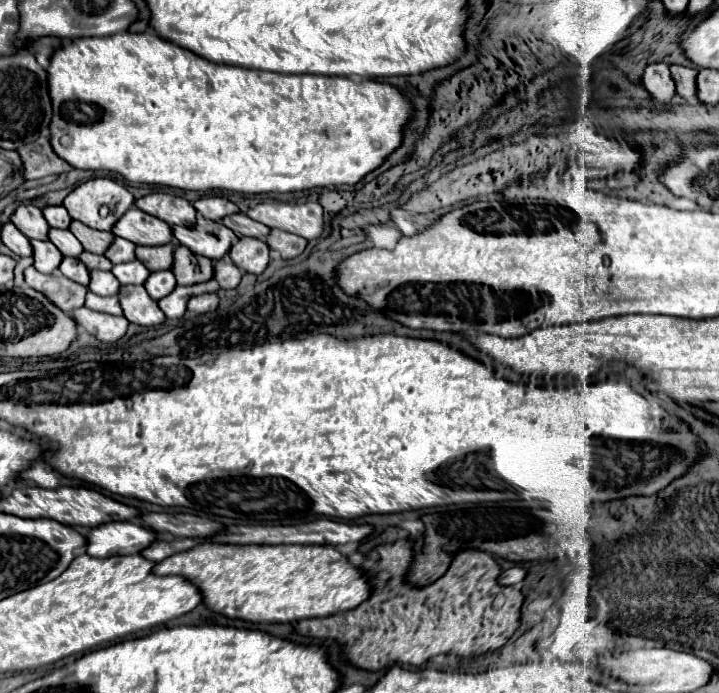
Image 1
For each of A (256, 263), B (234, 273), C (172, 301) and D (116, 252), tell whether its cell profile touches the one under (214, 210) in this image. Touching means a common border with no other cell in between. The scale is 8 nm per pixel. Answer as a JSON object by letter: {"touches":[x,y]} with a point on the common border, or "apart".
{"A":"apart","B":"apart","C":"apart","D":"apart"}

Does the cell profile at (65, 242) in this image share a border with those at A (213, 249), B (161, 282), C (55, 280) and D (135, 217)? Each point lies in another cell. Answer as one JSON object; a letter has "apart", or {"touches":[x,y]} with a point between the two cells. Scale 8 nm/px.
{"A":"apart","B":"apart","C":"apart","D":"apart"}

